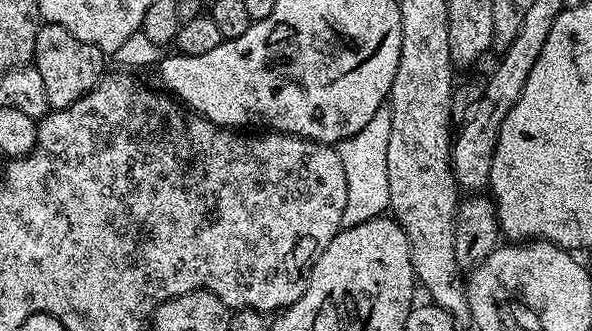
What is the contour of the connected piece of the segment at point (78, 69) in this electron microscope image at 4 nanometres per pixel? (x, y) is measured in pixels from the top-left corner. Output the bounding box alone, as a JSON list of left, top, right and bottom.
[32,24,107,110]

